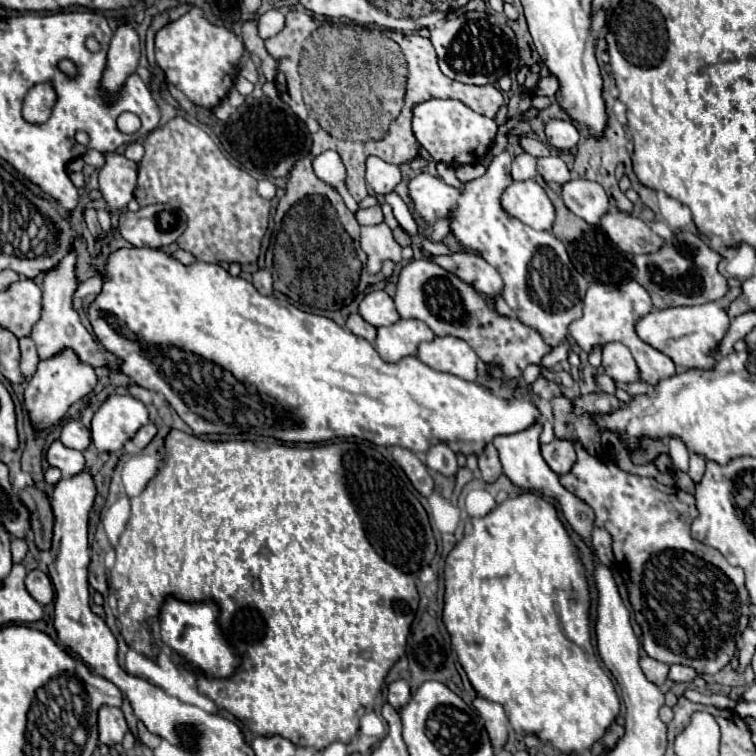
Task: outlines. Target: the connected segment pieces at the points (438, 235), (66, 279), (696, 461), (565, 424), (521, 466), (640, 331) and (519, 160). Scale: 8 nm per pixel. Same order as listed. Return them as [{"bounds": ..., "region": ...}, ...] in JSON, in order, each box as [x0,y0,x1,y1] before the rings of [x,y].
[{"bounds":[429,219,449,243],"region":[[[441,219],[441,221],[437,221],[433,229],[435,229],[435,231],[433,231],[433,235],[431,235],[429,239],[431,239],[433,243],[437,243],[437,241],[441,241],[441,239],[449,233],[449,219]]]},{"bounds":[31,247,121,373],"region":[[[75,247],[51,269],[45,271],[45,279],[43,279],[43,313],[41,319],[35,323],[33,331],[31,331],[31,339],[37,345],[37,353],[41,359],[49,359],[51,355],[59,353],[65,347],[75,349],[75,353],[79,355],[79,359],[83,363],[95,365],[95,367],[107,367],[111,373],[119,373],[121,371],[121,359],[117,355],[111,355],[111,351],[107,351],[101,343],[95,341],[95,337],[83,327],[79,313],[73,309],[73,295],[79,287],[79,281],[75,277],[75,267],[77,267],[77,253]]]},{"bounds":[689,455,705,483],"region":[[[691,455],[691,463],[689,463],[689,477],[695,481],[695,483],[699,483],[699,479],[703,477],[703,473],[705,473],[705,461],[703,461],[703,457],[699,457],[699,455]]]},{"bounds":[553,397,601,457],"region":[[[557,397],[553,403],[553,429],[557,439],[567,439],[571,443],[581,443],[581,447],[589,453],[599,457],[601,455],[601,441],[597,427],[585,415],[575,415],[573,405],[567,397]]]},{"bounds":[493,421,593,547],"region":[[[537,421],[535,425],[531,425],[529,429],[521,431],[521,433],[515,433],[515,435],[501,435],[501,437],[495,437],[493,445],[497,447],[499,451],[499,459],[501,459],[501,465],[503,465],[503,473],[509,477],[509,481],[523,489],[523,491],[535,491],[535,493],[541,493],[545,497],[553,497],[559,505],[561,505],[561,513],[563,517],[569,521],[569,525],[573,527],[573,531],[591,547],[591,529],[593,529],[593,511],[587,503],[583,503],[577,495],[569,493],[561,483],[559,483],[559,477],[549,469],[549,465],[545,463],[545,459],[541,457],[541,451],[539,451],[539,435],[541,435],[541,421]]]},{"bounds":[635,286,741,369],"region":[[[741,286],[729,289],[719,303],[705,303],[697,307],[669,307],[663,311],[653,309],[649,315],[639,319],[635,325],[637,335],[641,341],[649,343],[657,351],[665,353],[669,359],[673,359],[675,365],[681,365],[685,369],[713,369],[715,367],[715,353],[729,329],[729,315],[727,307],[731,301],[741,294]]]},{"bounds":[511,153,537,181],"region":[[[521,153],[513,159],[513,165],[511,165],[511,175],[515,181],[525,181],[525,179],[533,179],[537,175],[535,171],[537,167],[537,159],[529,153]]]}]

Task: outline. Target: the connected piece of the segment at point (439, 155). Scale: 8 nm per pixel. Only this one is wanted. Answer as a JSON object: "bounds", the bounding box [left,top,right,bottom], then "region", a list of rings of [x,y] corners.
{"bounds":[413,99,497,165],"region":[[[429,99],[425,103],[419,103],[413,109],[413,133],[419,145],[435,161],[443,161],[447,165],[467,165],[467,163],[483,161],[483,157],[487,155],[487,149],[491,147],[497,135],[497,123],[493,119],[487,119],[471,111],[461,101]]]}

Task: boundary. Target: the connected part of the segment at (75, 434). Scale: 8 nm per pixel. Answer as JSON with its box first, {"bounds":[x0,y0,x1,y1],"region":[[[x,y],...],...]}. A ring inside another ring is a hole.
{"bounds":[61,421,91,451],"region":[[[67,421],[63,425],[63,431],[61,431],[61,443],[69,449],[77,449],[77,451],[85,451],[91,443],[91,433],[89,429],[81,423],[81,421]]]}

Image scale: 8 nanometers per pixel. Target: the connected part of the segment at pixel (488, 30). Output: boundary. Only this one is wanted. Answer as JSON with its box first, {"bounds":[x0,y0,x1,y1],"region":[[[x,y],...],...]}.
{"bounds":[431,11,521,85],"region":[[[469,11],[455,19],[445,21],[439,29],[431,31],[431,43],[437,51],[439,69],[453,81],[467,85],[487,85],[499,81],[499,77],[509,75],[521,67],[517,53],[517,39],[507,23],[505,15],[489,15],[479,11]]]}

